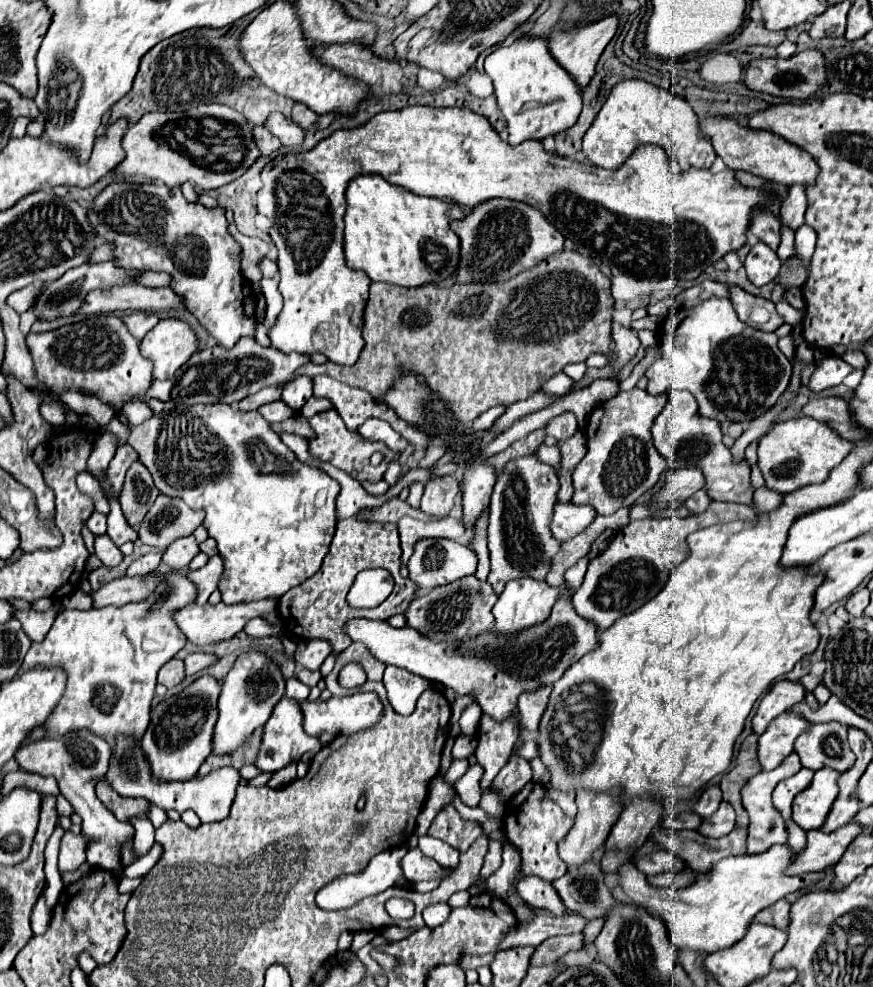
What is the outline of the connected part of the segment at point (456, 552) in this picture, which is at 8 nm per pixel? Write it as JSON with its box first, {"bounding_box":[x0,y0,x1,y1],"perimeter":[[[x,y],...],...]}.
{"bounding_box":[410,538,478,592],"perimeter":[[[422,538],[414,544],[414,554],[410,558],[410,580],[426,592],[438,584],[448,584],[448,580],[458,580],[462,576],[474,574],[476,566],[478,556],[468,544],[460,544],[448,538]]]}

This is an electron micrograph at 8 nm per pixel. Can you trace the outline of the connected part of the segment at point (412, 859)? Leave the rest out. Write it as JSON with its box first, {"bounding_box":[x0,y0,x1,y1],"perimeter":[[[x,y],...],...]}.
{"bounding_box":[402,848,452,882],"perimeter":[[[418,848],[408,850],[402,858],[402,872],[408,882],[422,882],[422,880],[446,880],[452,870],[446,870],[436,860],[426,858]]]}

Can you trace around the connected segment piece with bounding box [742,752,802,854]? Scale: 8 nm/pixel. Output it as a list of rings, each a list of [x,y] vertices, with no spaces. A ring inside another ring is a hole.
[[[792,752],[778,768],[770,770],[770,772],[760,772],[758,776],[754,776],[744,788],[742,788],[742,802],[744,808],[750,816],[750,824],[748,824],[748,854],[754,852],[764,852],[764,848],[770,848],[774,844],[784,844],[788,840],[788,830],[786,830],[786,822],[782,820],[780,812],[774,808],[770,796],[774,790],[774,784],[778,784],[778,780],[784,780],[786,776],[792,776],[794,772],[798,772],[798,768],[802,768],[798,754]]]

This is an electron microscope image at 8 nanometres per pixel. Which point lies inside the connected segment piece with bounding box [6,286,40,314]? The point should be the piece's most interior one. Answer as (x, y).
(22, 300)

